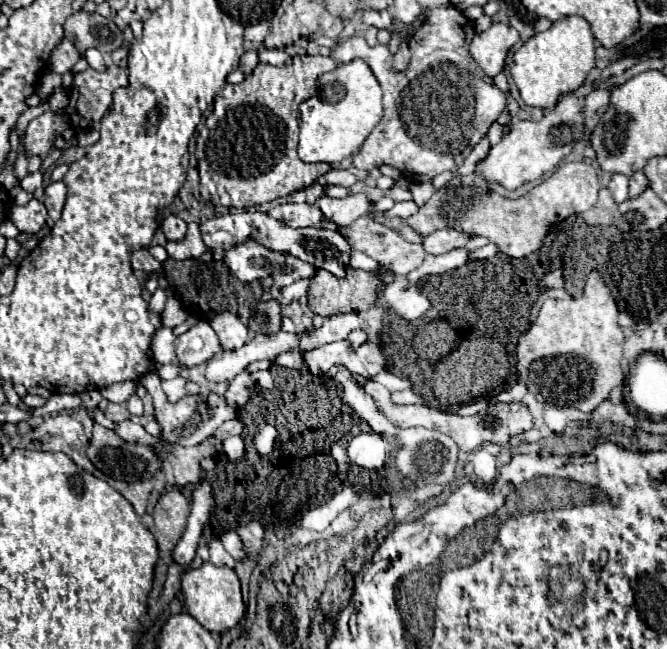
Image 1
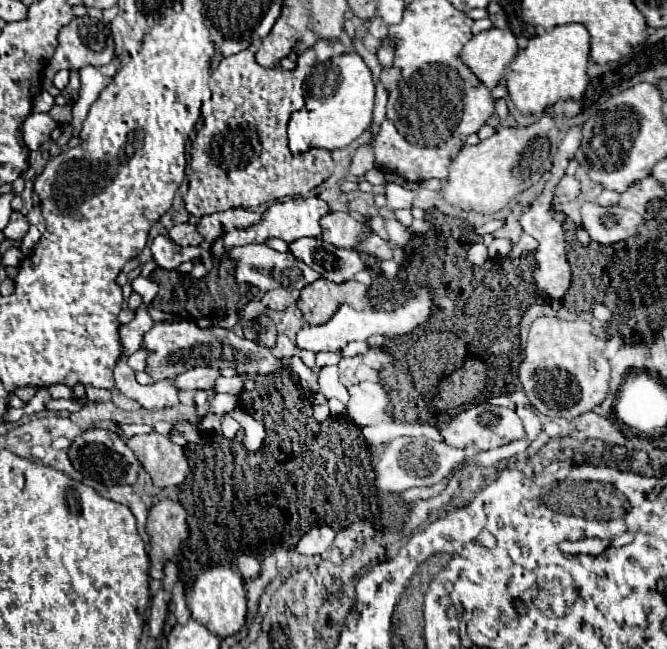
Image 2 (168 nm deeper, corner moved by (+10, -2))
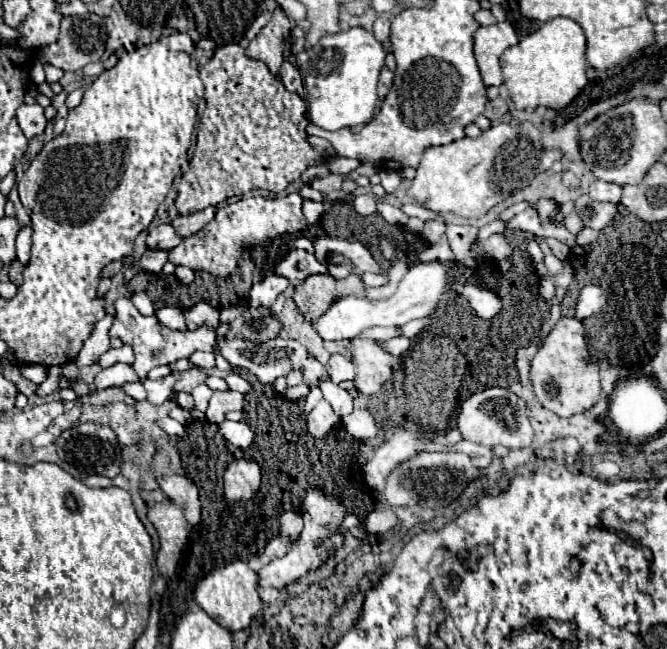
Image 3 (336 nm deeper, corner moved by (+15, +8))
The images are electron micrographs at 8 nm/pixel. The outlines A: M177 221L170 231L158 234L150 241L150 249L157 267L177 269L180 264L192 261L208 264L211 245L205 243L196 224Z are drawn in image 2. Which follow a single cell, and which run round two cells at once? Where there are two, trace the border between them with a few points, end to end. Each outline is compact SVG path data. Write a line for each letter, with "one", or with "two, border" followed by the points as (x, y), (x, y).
A: two, border (166, 232), (179, 245), (195, 246), (204, 243)

